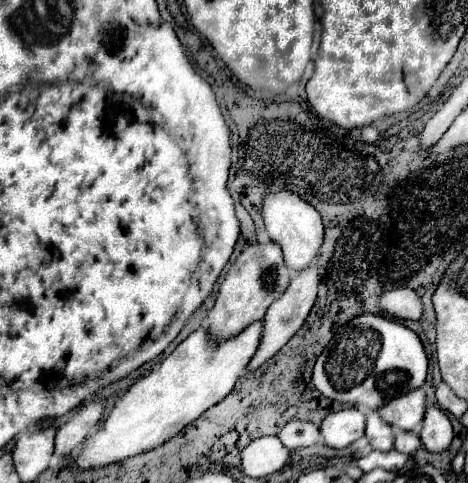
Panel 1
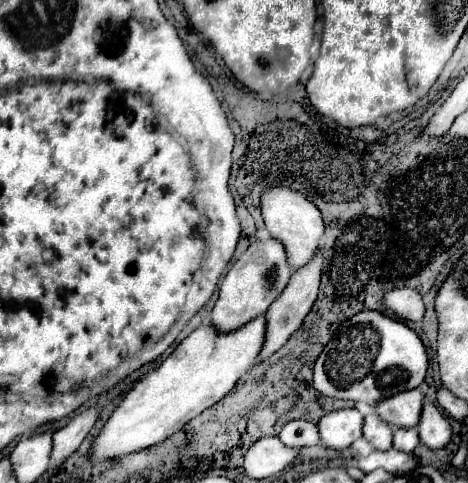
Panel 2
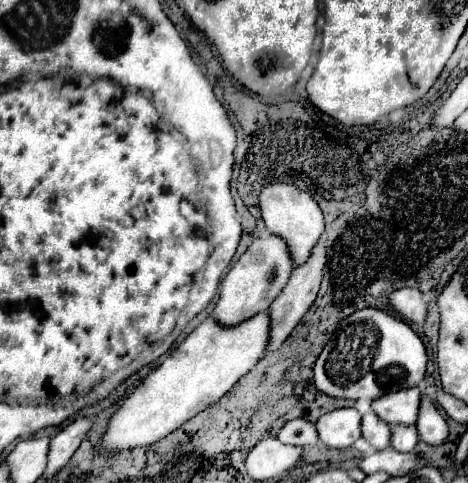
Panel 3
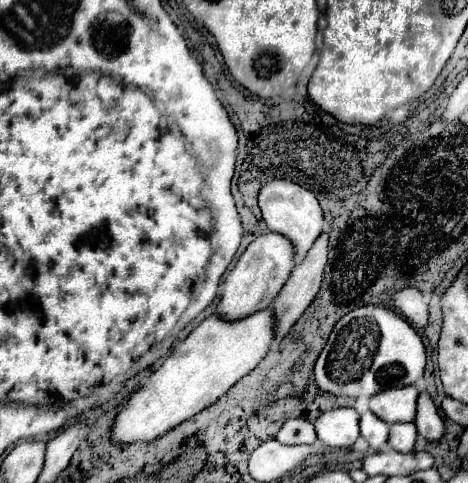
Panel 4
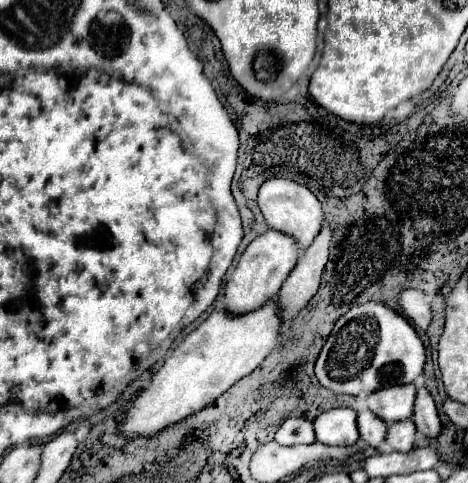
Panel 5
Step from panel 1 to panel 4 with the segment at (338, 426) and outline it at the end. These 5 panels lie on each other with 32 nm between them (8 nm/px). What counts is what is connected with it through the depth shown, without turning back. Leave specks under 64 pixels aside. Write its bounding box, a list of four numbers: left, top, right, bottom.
[316,408,358,448]

